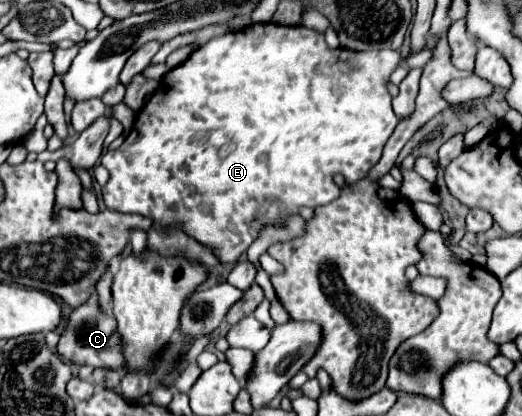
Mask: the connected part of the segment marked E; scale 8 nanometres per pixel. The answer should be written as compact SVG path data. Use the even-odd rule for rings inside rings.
M274 22L252 24L236 32L228 32L208 40L204 46L196 48L186 62L168 70L158 90L150 96L144 108L136 114L134 128L124 138L124 142L116 150L108 150L102 154L100 164L110 172L108 184L102 188L104 204L118 212L132 212L150 216L158 226L178 224L186 234L194 236L198 242L210 246L222 262L236 262L242 252L256 240L260 230L268 224L274 224L284 218L286 212L296 214L300 206L322 206L332 202L340 190L334 184L334 174L342 174L348 182L356 182L364 178L364 174L380 160L382 148L390 138L394 126L398 124L398 116L392 112L390 100L392 96L386 90L386 82L394 68L400 64L400 54L396 50L376 50L376 52L354 52L354 50L332 50L324 42L324 34L308 30L304 26L280 26Z

